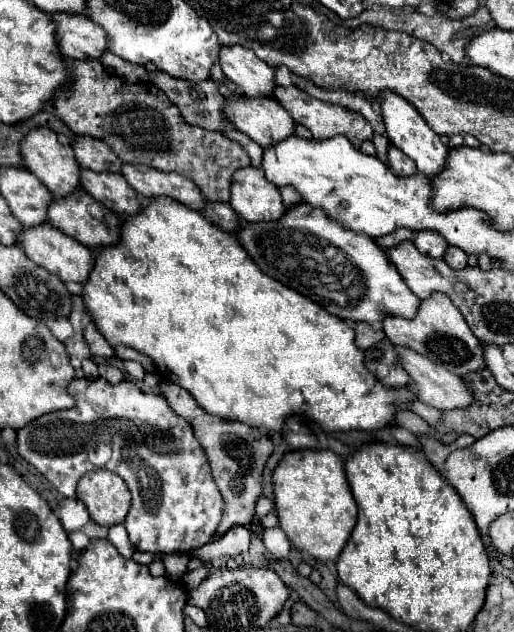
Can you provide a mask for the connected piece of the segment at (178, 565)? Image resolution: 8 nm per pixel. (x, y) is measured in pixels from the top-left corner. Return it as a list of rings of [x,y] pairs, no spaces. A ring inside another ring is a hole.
[[[183,553],[166,555],[163,558],[166,575],[172,580],[179,580],[186,573],[189,560],[189,556]]]

